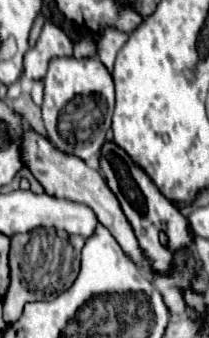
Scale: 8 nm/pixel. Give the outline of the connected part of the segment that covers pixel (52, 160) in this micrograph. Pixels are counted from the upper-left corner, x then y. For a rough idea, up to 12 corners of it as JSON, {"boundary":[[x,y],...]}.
{"boundary":[[33,128],[25,166],[49,196],[87,204],[147,264],[105,178]]}

